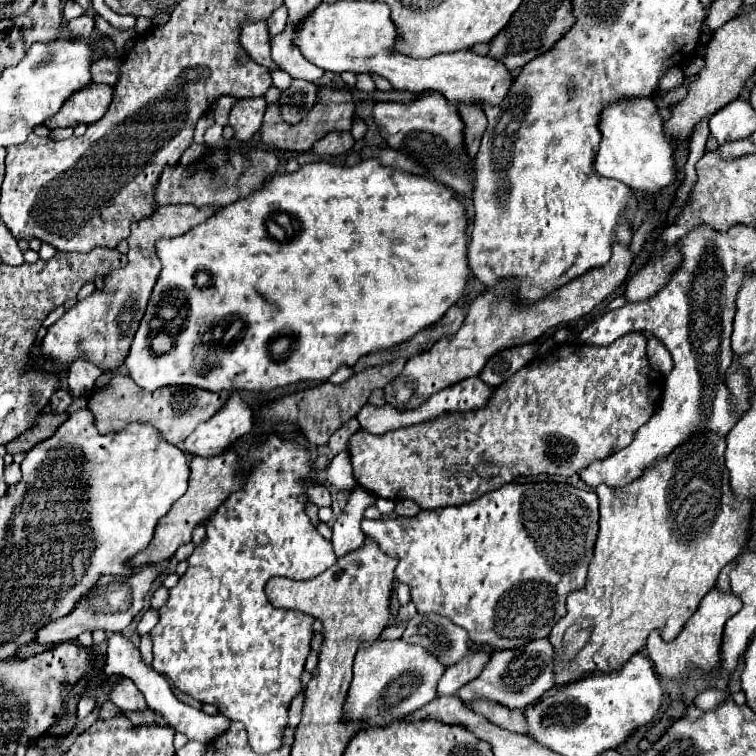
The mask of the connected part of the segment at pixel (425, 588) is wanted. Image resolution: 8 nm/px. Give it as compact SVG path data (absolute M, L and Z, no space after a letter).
M508 483L502 485L498 491L486 493L476 501L470 501L460 507L442 507L432 511L420 511L416 517L398 517L398 519L378 519L362 521L362 531L378 541L384 553L394 553L400 563L396 567L396 577L400 583L410 587L410 597L418 609L418 613L438 613L448 617L452 623L464 627L468 637L480 647L494 647L494 649L518 649L534 639L544 639L550 635L550 629L558 623L560 617L566 615L566 597L570 591L578 589L586 581L586 571L592 561L594 543L598 535L598 495L594 491L582 491L566 483Z

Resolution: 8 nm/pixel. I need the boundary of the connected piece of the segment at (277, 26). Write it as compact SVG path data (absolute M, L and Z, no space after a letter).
M282 5L280 9L276 9L270 19L268 19L268 29L270 29L270 37L276 37L278 33L284 31L286 27L286 19L288 19L288 9L286 5Z

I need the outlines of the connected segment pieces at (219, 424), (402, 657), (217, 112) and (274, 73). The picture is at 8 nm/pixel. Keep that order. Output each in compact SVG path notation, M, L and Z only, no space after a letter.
M234 391L230 401L206 423L198 425L192 435L184 441L184 449L190 455L198 457L214 457L222 455L230 445L248 435L254 427L252 409L240 399Z
M402 639L398 641L374 641L374 643L366 643L358 649L356 659L354 659L354 679L348 691L348 699L346 699L346 719L352 723L358 723L364 719L366 725L388 725L394 721L402 721L406 715L410 715L412 711L420 709L422 705L430 703L436 697L436 685L440 681L440 677L444 675L442 663L438 661L436 655L428 653L426 649L422 649L420 645L410 645L404 643Z
M220 97L214 105L212 105L212 111L214 111L214 121L220 123L220 125L228 125L228 113L230 109L234 107L236 99L234 97Z
M279 69L270 70L272 83L281 91L286 90L292 83L291 76Z

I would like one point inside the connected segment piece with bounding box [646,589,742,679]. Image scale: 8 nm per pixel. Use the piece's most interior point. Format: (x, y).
(697, 646)

